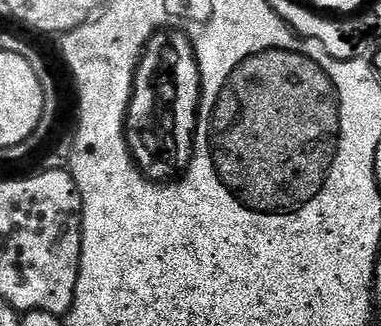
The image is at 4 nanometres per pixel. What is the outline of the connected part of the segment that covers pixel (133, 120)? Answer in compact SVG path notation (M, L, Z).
M167 28L150 37L146 51L138 61L138 77L134 94L130 97L130 108L126 112L126 143L130 146L130 155L138 169L150 179L159 184L167 180L177 179L185 174L190 167L190 158L194 155L191 149L191 119L197 119L198 114L190 114L190 110L178 110L178 106L168 104L170 94L178 98L178 90L190 90L190 82L182 82L182 78L194 78L194 67L198 65L194 59L194 45L181 30Z

